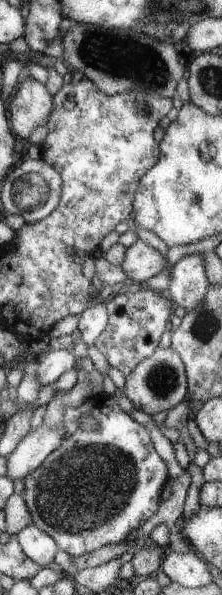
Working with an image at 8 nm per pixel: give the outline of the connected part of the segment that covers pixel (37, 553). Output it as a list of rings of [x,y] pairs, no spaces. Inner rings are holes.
[[[32,524],[25,526],[24,530],[16,535],[16,540],[20,543],[26,558],[42,567],[53,566],[54,556],[59,550],[53,537]]]

